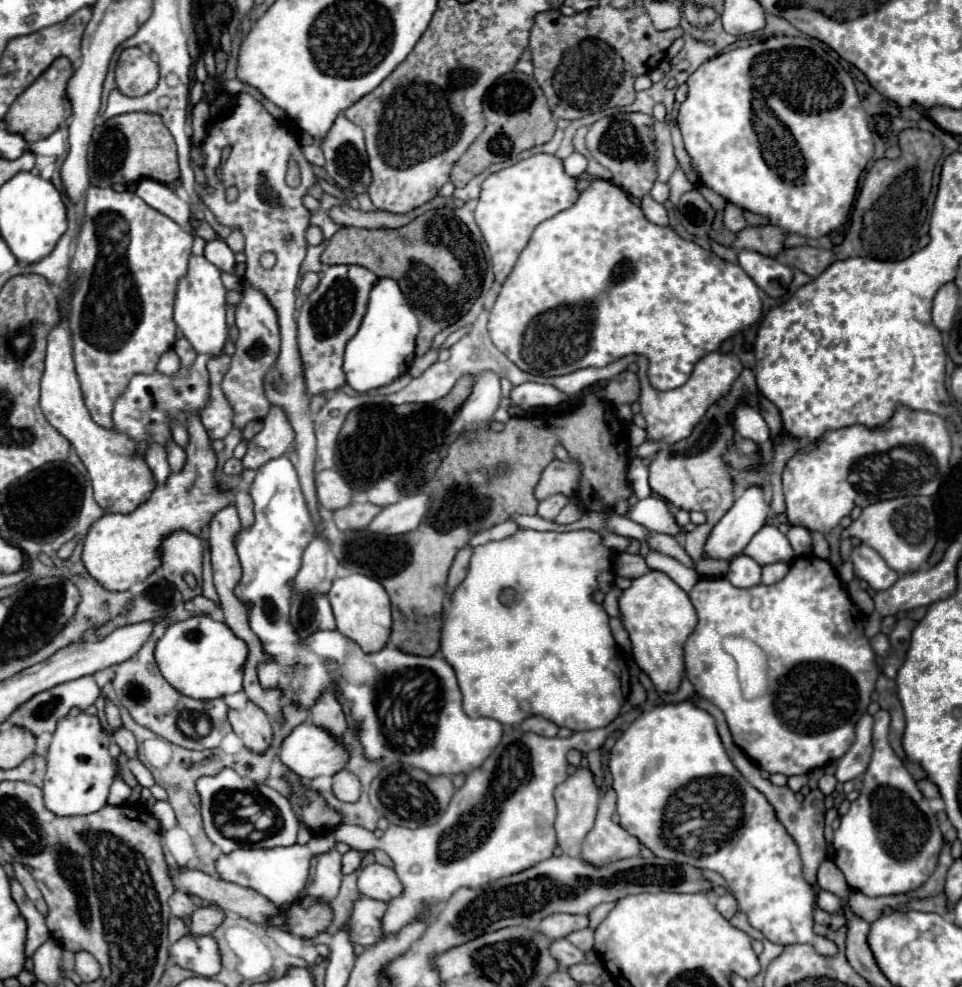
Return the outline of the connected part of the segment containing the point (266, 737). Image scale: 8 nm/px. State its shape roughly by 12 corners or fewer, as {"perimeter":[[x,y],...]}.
{"perimeter":[[255,703],[229,709],[229,723],[251,751],[263,753],[271,721]]}

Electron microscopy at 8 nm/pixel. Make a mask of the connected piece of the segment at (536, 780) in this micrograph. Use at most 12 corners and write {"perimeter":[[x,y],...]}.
{"perimeter":[[507,729],[449,813],[381,837],[403,883],[379,941],[475,889],[551,857],[567,739]]}

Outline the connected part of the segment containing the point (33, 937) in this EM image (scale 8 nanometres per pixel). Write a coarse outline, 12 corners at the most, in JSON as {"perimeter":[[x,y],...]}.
{"perimeter":[[13,879],[11,897],[27,921],[25,971],[33,969],[33,953],[49,939],[45,917]]}

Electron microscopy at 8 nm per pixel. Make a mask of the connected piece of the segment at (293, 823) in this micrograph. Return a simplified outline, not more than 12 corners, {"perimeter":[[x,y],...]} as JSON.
{"perimeter":[[267,785],[255,789],[277,807],[283,827],[257,847],[297,843],[299,821],[289,799]]}

